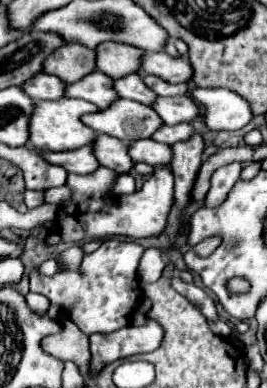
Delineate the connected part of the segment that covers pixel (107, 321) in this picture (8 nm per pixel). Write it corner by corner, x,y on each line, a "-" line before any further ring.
105,239
103,245
85,255
80,267
70,271
70,277
47,277
33,269
29,273
31,291
45,295
51,303
57,303
63,309
69,309
71,321
85,333
111,333
129,325
135,303
141,297
137,265
143,255
143,249
135,241
123,239

